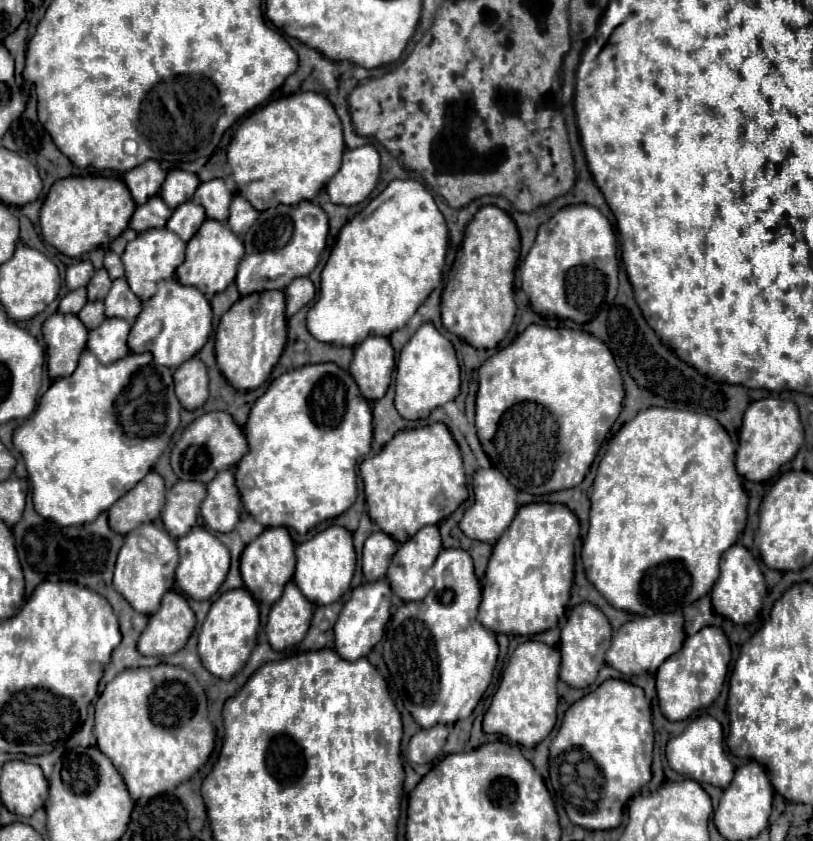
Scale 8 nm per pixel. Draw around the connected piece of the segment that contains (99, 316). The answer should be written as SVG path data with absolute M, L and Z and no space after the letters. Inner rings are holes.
M96 300L96 302L88 302L84 306L84 310L80 310L78 318L84 322L84 326L88 330L94 330L96 326L100 326L100 322L106 318L104 316L104 302L102 300Z

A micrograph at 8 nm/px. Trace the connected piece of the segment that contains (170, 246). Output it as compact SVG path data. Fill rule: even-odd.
M154 228L154 230L138 234L138 238L132 240L122 254L122 262L126 268L126 280L132 292L140 300L148 300L152 294L156 294L158 280L172 278L180 262L184 262L184 250L186 250L186 242L178 234L172 234L168 228Z

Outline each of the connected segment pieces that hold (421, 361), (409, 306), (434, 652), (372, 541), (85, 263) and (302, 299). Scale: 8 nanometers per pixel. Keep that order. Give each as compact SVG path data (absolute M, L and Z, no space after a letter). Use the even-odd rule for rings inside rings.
M426 322L406 342L396 372L396 410L406 420L426 418L434 408L454 400L460 392L460 366L456 350L432 322Z
M392 180L370 204L358 212L338 234L336 246L322 270L320 296L308 310L310 334L336 346L358 346L372 334L390 336L412 318L416 308L440 284L448 248L448 228L432 194L416 180Z
M442 550L432 566L436 584L422 602L404 602L386 626L384 662L420 728L468 718L492 682L498 642L478 620L480 582L466 550Z
M372 532L366 542L364 542L364 552L362 552L362 570L366 580L382 580L386 578L388 562L392 554L396 554L398 544L384 532Z
M80 260L78 264L68 266L68 270L66 270L66 286L70 290L76 290L80 286L86 286L90 282L92 274L94 274L92 262L90 260Z
M296 278L286 286L284 294L286 294L286 316L294 316L300 308L314 300L316 288L310 278Z

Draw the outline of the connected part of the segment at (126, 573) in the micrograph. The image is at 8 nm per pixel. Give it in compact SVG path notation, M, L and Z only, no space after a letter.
M140 524L136 530L126 534L126 540L118 552L114 568L114 590L140 614L154 614L160 608L162 596L174 586L174 572L178 566L178 550L174 538L154 524Z

